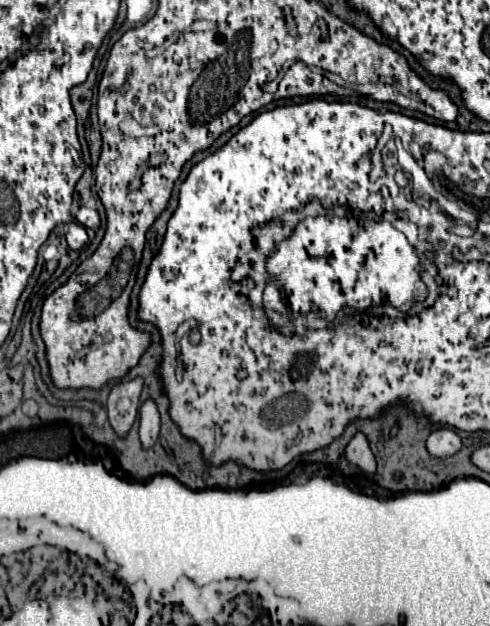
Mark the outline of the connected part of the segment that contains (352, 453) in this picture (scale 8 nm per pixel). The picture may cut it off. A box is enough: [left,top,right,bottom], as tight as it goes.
[346,432,376,472]

